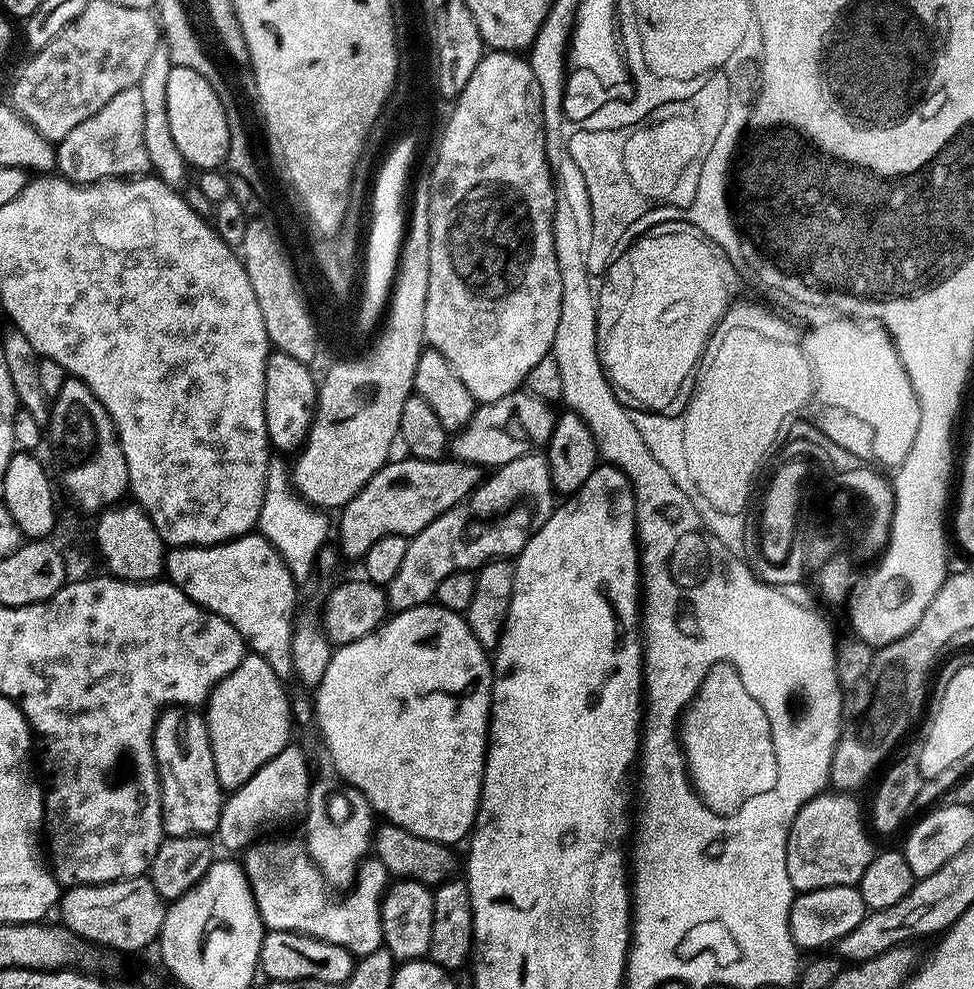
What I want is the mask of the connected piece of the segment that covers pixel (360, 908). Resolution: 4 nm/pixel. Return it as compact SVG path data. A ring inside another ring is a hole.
M292 836L268 839L272 838L261 838L248 845L242 856L244 873L248 876L265 929L290 930L322 938L350 950L356 958L382 947L384 935L380 902L390 883L390 873L380 860L361 859L354 872L356 892L350 893L345 900L335 900L328 893L324 885L326 877L312 859L303 839L295 840Z

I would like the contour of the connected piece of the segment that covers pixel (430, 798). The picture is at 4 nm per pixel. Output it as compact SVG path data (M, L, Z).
M435 602L420 604L405 612L389 615L375 632L366 634L349 644L341 644L333 651L326 672L314 689L314 724L320 727L320 736L328 747L335 775L353 784L372 803L385 821L418 834L418 838L433 840L439 844L456 846L460 839L473 831L476 811L480 809L480 787L484 781L484 758L488 750L488 721L492 711L492 660L489 653L474 638L467 619L459 612L441 608Z

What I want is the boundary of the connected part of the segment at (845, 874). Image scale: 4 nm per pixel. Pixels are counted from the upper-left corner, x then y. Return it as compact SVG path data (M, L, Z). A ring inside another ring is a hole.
M828 790L798 810L786 842L786 874L790 874L790 882L797 893L830 886L856 886L862 874L866 874L874 847L868 841L865 817L864 820L860 817L860 808L852 798L851 795Z

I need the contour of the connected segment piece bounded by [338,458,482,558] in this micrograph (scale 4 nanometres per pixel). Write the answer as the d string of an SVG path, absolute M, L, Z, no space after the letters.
M455 458L396 459L389 459L382 465L378 474L374 474L374 478L370 478L370 482L366 482L366 486L362 486L348 504L339 509L340 548L346 555L364 557L366 550L386 534L417 536L434 522L434 518L466 499L482 480L479 464L467 464Z

